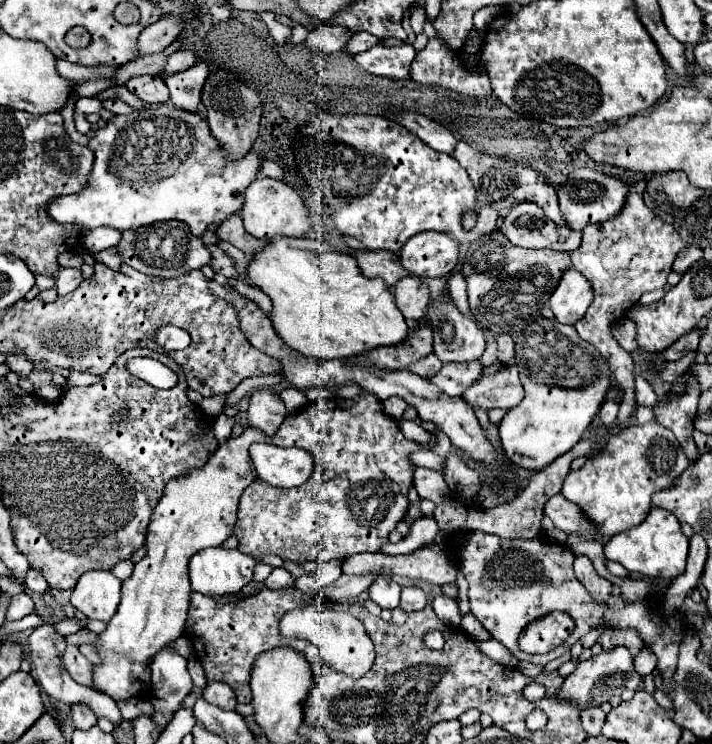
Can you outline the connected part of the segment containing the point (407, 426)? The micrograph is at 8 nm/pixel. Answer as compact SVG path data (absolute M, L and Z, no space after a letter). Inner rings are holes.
M403 421L399 427L401 427L401 433L405 435L405 439L409 439L409 441L429 443L429 439L431 439L429 431L425 431L419 423L413 423L413 421Z

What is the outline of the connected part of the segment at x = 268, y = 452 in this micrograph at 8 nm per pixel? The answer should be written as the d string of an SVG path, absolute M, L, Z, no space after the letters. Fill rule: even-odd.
M253 443L251 461L257 477L275 487L297 487L313 471L313 457L297 447L277 447L273 443Z

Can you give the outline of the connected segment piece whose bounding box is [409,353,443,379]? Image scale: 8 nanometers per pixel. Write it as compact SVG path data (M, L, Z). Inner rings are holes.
M431 353L429 357L425 357L425 359L409 365L409 371L411 371L411 373L417 373L417 375L421 375L421 377L425 377L425 379L431 379L441 367L443 367L443 361L437 359L437 357Z

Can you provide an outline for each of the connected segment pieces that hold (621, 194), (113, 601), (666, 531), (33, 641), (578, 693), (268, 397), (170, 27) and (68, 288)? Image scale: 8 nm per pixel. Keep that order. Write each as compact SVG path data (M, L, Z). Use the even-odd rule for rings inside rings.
M577 169L577 171L569 173L565 185L561 185L557 189L561 215L565 217L567 227L571 227L575 231L581 231L589 223L607 221L609 217L615 217L615 213L621 209L627 193L629 193L629 187L621 179L609 177L609 175L593 171L593 169Z
M87 571L73 589L71 603L89 619L109 621L121 599L121 581L111 571Z
M653 507L641 525L625 533L617 533L605 543L605 557L609 561L621 563L629 571L641 573L643 577L671 579L685 571L687 549L689 549L689 539L683 537L681 523L677 521L677 517L673 517L673 513L667 513L661 507Z
M41 625L37 629L31 631L31 635L27 637L27 643L25 643L25 649L29 653L29 661L31 665L35 667L35 673L37 673L37 683L43 687L43 691L53 699L53 701L61 701L65 705L87 705L97 717L107 717L115 727L121 725L123 717L121 717L121 711L117 707L117 703L101 693L101 691L95 691L87 685L79 685L75 683L69 673L65 673L65 669L61 669L61 653L65 651L65 637L59 635L59 633L53 633L53 629L49 629L49 625Z
M617 647L613 649L613 653L601 653L601 655L593 655L587 661L581 661L577 665L577 669L563 681L557 699L563 703L571 703L577 709L589 709L589 707L601 707L601 703L609 701L611 695L621 695L623 689L631 689L637 691L641 683L641 677L635 673L633 669L633 657L629 655L629 651L625 647Z
M261 389L251 393L249 399L249 409L247 409L247 425L253 429L259 429L267 437L275 435L279 425L285 421L287 409L279 395L273 391Z
M163 17L161 21L145 27L145 31L141 31L139 41L137 41L137 53L141 57L161 53L167 45L173 43L173 37L177 35L177 29L181 29L181 21L185 21L185 17L181 17L181 19Z
M61 269L59 275L55 277L55 289L59 295L71 293L79 283L83 281L79 269Z

